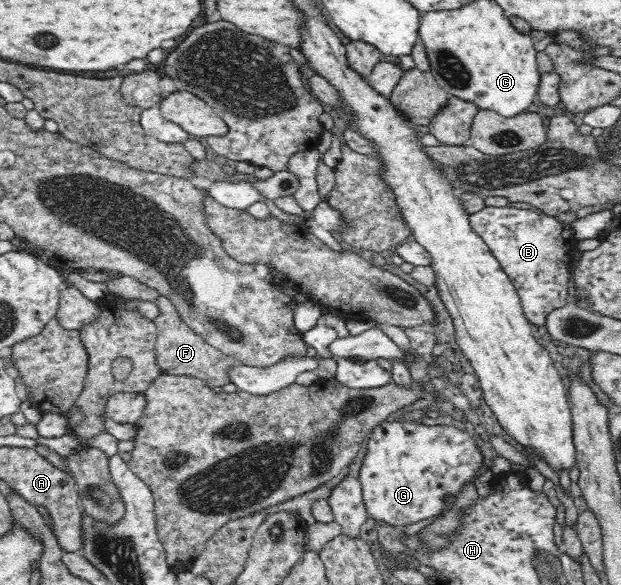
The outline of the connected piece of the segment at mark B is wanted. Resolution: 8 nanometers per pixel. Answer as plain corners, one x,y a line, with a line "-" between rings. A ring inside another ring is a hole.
486,206
482,211
470,214
472,229
488,244
493,256
514,284
521,300
525,319
537,327
546,327
546,319
552,311
568,303
568,269
572,263
570,243
574,241
569,226
555,216
541,214
523,208

